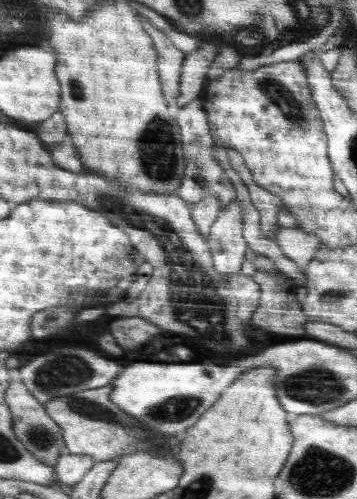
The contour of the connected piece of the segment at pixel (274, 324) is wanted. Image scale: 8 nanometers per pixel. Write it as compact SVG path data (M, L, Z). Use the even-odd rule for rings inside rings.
M256 271L254 281L261 285L261 308L254 312L254 320L250 327L264 330L274 335L282 335L285 339L310 338L305 330L308 316L302 311L297 295L276 290L283 288L284 284L276 284L272 275Z

